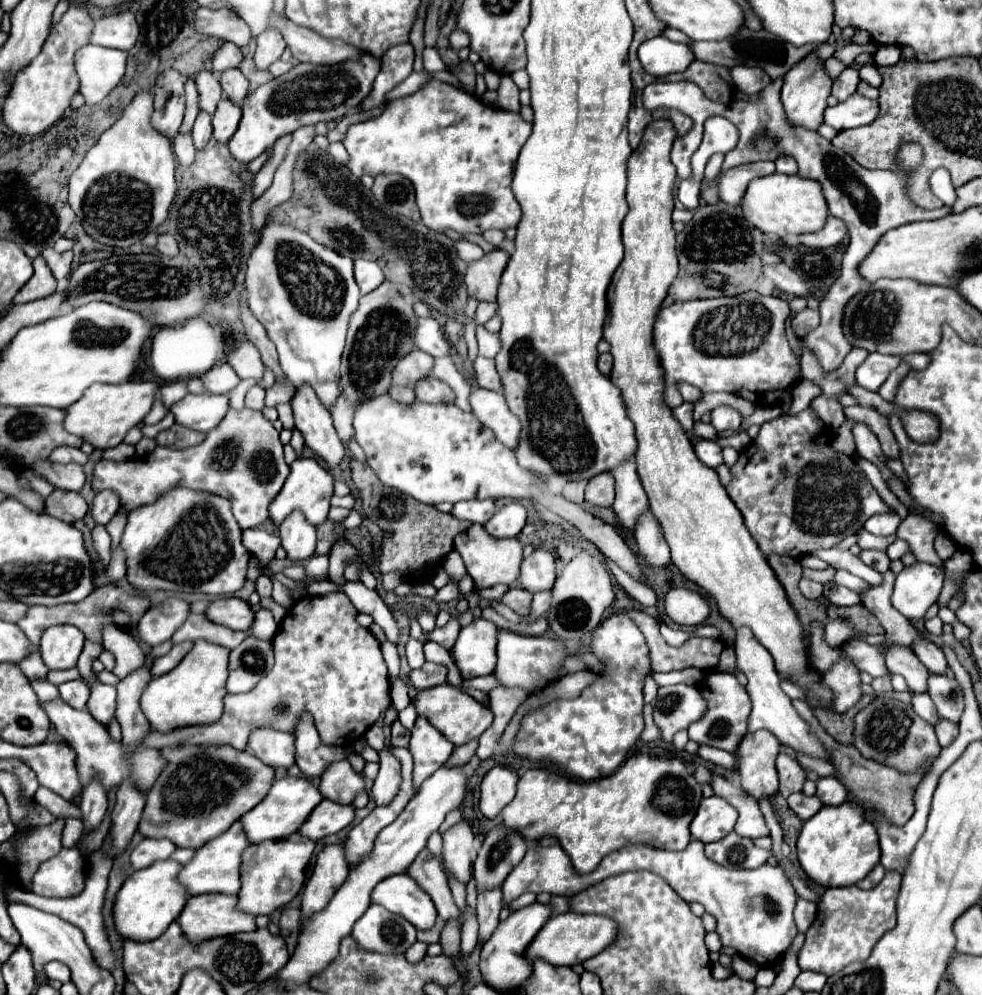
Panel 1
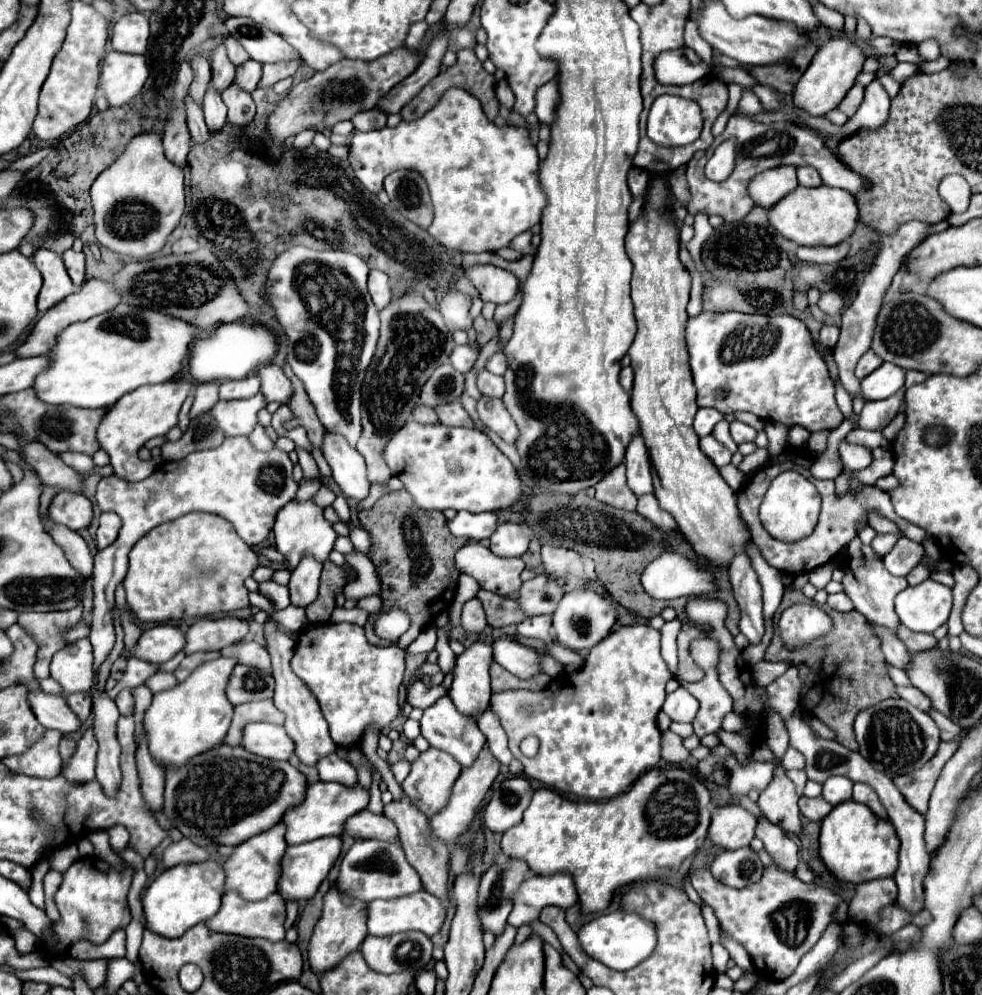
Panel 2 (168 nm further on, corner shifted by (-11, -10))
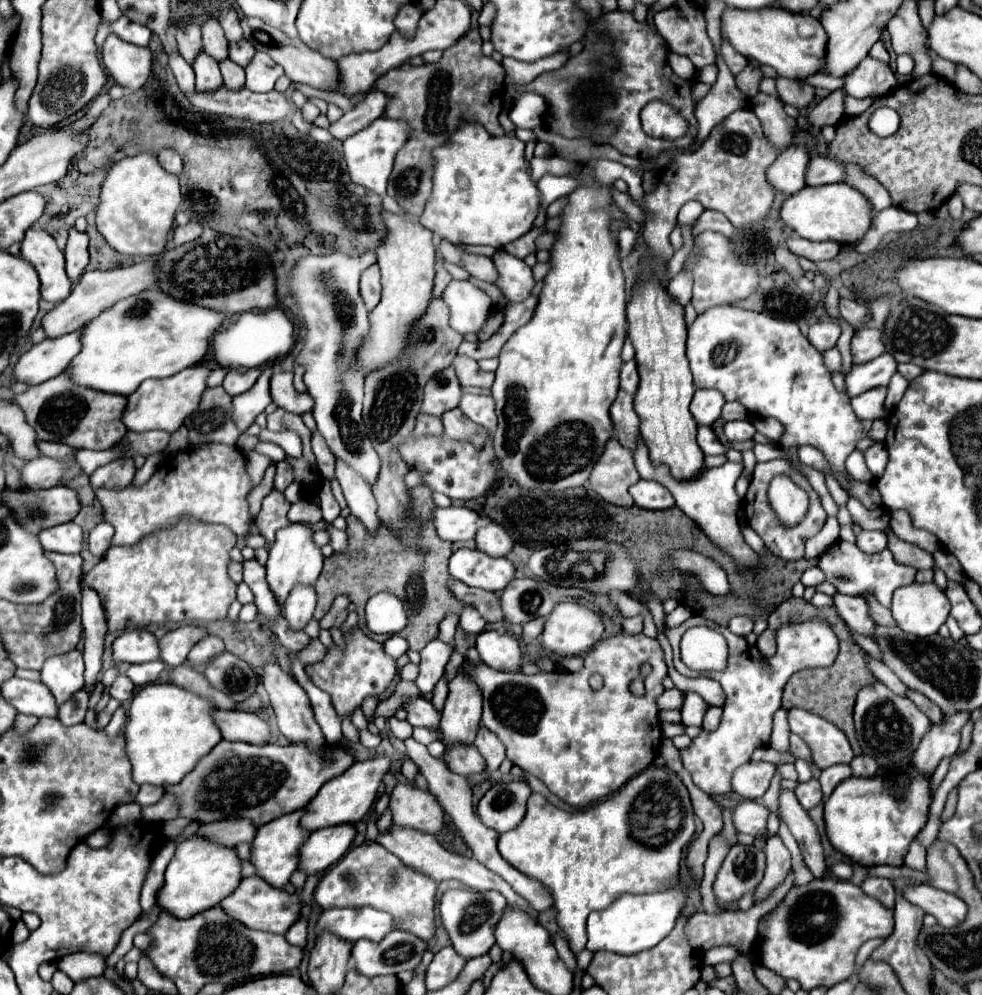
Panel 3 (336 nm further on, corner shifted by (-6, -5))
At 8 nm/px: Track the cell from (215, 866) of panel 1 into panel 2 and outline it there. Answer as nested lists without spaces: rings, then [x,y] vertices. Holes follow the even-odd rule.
[[[277,823],[269,831],[263,831],[247,839],[245,843],[237,845],[235,853],[221,865],[227,875],[227,883],[225,883],[227,891],[237,889],[241,897],[245,897],[247,901],[261,901],[269,897],[271,893],[275,893],[279,877],[281,877],[281,859],[287,849],[287,841],[283,841],[283,837],[285,837],[283,823]]]

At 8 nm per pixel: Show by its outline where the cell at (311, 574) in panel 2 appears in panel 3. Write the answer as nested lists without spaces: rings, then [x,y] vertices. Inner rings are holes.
[[[296,584],[284,602],[284,618],[290,622],[290,628],[302,630],[306,622],[312,618],[314,606],[316,606],[314,586]]]

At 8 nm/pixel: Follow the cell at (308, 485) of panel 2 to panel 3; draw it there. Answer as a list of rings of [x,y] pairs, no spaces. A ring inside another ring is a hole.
[[[270,492],[264,500],[262,500],[262,508],[254,520],[254,524],[258,526],[260,534],[268,540],[268,544],[274,542],[274,534],[278,528],[284,528],[288,522],[286,512],[290,508],[290,502],[284,498],[282,492]]]

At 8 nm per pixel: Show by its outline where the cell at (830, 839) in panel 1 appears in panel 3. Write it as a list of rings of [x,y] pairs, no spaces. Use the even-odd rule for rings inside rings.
[[[912,768],[874,776],[870,780],[846,780],[838,784],[824,802],[824,826],[830,844],[860,866],[902,866],[912,838],[924,828],[930,792],[930,776],[922,776]]]

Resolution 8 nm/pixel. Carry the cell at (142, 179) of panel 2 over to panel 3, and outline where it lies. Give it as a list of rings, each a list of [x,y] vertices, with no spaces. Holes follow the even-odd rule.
[[[140,152],[136,156],[122,158],[108,170],[100,188],[96,228],[120,254],[158,256],[166,246],[180,200],[178,176],[162,170],[152,152]]]

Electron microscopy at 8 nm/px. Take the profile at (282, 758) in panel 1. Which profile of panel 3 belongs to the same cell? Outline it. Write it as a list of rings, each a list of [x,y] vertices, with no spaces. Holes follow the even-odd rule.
[[[216,710],[214,718],[222,736],[230,742],[248,742],[262,746],[270,740],[270,726],[256,714],[238,710]]]

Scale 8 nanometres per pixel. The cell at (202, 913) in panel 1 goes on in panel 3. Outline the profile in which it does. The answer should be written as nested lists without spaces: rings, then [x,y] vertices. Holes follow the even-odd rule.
[[[252,876],[252,878],[242,878],[240,884],[236,886],[236,890],[220,902],[220,908],[230,918],[242,922],[244,926],[248,926],[252,930],[264,930],[264,932],[272,932],[272,934],[286,934],[290,924],[300,914],[300,900],[298,900],[298,896],[288,894],[286,890],[270,888],[264,880],[258,880],[256,876]]]

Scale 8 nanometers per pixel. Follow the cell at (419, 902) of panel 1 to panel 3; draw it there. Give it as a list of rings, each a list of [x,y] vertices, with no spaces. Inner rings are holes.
[[[362,906],[362,908],[332,908],[332,910],[324,910],[318,924],[316,924],[316,932],[322,930],[330,930],[336,936],[356,942],[360,938],[368,938],[368,940],[382,940],[388,932],[392,932],[396,926],[394,916],[384,912],[384,910],[376,910],[372,906]]]

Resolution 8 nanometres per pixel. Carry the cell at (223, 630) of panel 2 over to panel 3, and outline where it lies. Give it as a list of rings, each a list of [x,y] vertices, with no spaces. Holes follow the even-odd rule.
[[[184,624],[178,626],[176,630],[168,632],[162,640],[160,640],[160,658],[168,664],[168,666],[178,666],[186,660],[190,648],[200,642],[202,638],[206,638],[208,632],[200,626],[192,626],[192,624]]]

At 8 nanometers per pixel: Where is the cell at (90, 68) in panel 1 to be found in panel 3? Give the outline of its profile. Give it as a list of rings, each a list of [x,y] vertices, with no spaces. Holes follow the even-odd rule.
[[[110,34],[102,46],[102,62],[118,86],[126,88],[128,92],[136,92],[150,76],[152,54],[148,48],[128,44]]]

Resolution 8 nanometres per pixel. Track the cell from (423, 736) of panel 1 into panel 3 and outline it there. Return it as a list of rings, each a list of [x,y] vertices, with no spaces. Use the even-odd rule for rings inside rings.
[[[398,782],[390,796],[390,810],[394,824],[412,826],[422,832],[436,834],[442,828],[444,810],[436,796],[418,788],[414,782]]]

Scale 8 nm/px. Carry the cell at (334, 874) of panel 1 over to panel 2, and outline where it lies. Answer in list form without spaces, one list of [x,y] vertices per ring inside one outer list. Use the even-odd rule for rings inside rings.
[[[335,887],[325,895],[323,915],[321,915],[319,923],[315,925],[313,937],[309,941],[309,965],[311,965],[315,975],[321,977],[323,973],[327,973],[335,965],[339,965],[343,961],[343,957],[347,957],[349,953],[359,949],[359,945],[367,937],[367,927],[365,927],[363,911],[365,911],[365,903],[353,901],[353,905],[345,905],[341,895],[339,895],[339,891],[335,893]]]

